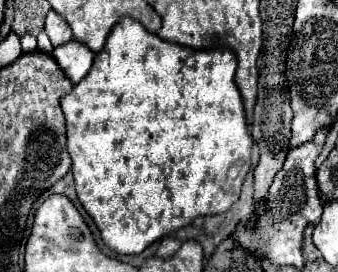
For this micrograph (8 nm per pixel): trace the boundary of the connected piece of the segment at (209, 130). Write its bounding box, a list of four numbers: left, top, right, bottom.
[61,16,253,254]

